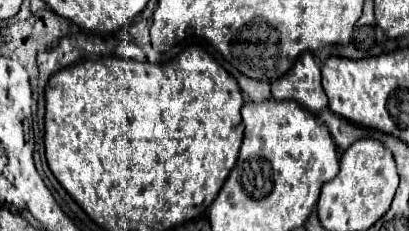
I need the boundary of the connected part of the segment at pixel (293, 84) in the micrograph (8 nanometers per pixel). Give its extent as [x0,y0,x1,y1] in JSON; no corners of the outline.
[272,53,328,113]

